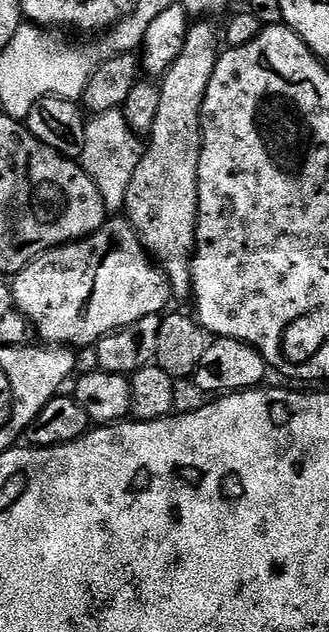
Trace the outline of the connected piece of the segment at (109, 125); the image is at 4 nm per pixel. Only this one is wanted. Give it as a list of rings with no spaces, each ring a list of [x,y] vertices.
[[[121,110],[93,116],[87,122],[80,162],[82,168],[92,177],[93,183],[100,190],[107,214],[116,215],[125,208],[128,187],[131,185],[132,175],[142,159],[143,150],[141,140],[127,125]]]

